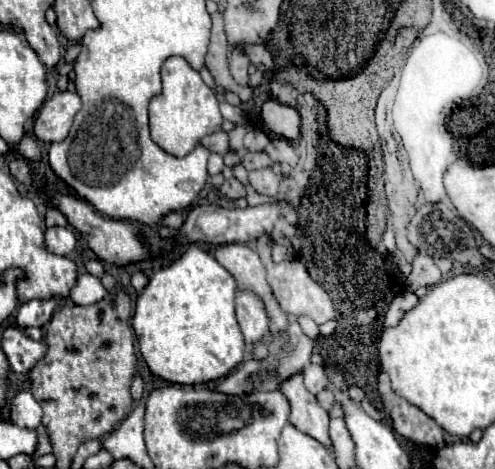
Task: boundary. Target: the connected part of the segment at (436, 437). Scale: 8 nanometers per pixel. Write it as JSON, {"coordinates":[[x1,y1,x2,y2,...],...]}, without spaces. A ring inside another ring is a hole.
{"coordinates":[[384,371,378,373,378,395,384,413,390,417,392,427,400,437,406,437,418,445,428,445,434,449,440,449,444,445,444,429,424,411,408,403,404,397,396,395]]}

